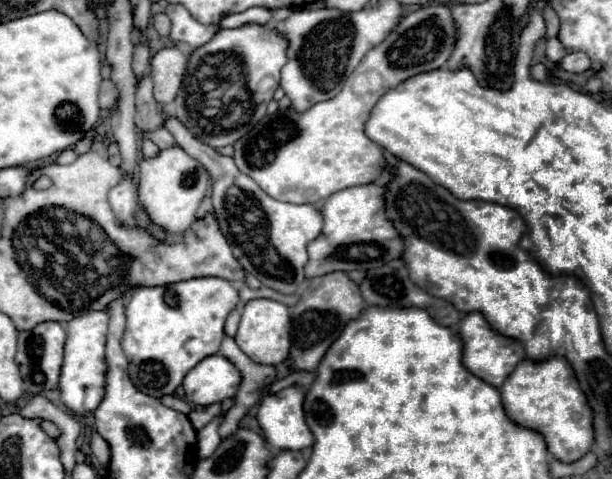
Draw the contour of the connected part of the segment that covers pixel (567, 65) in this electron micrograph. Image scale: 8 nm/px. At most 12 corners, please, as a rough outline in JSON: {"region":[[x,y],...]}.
{"region":[[569,53],[559,61],[567,73],[583,73],[589,69],[585,53]]}

